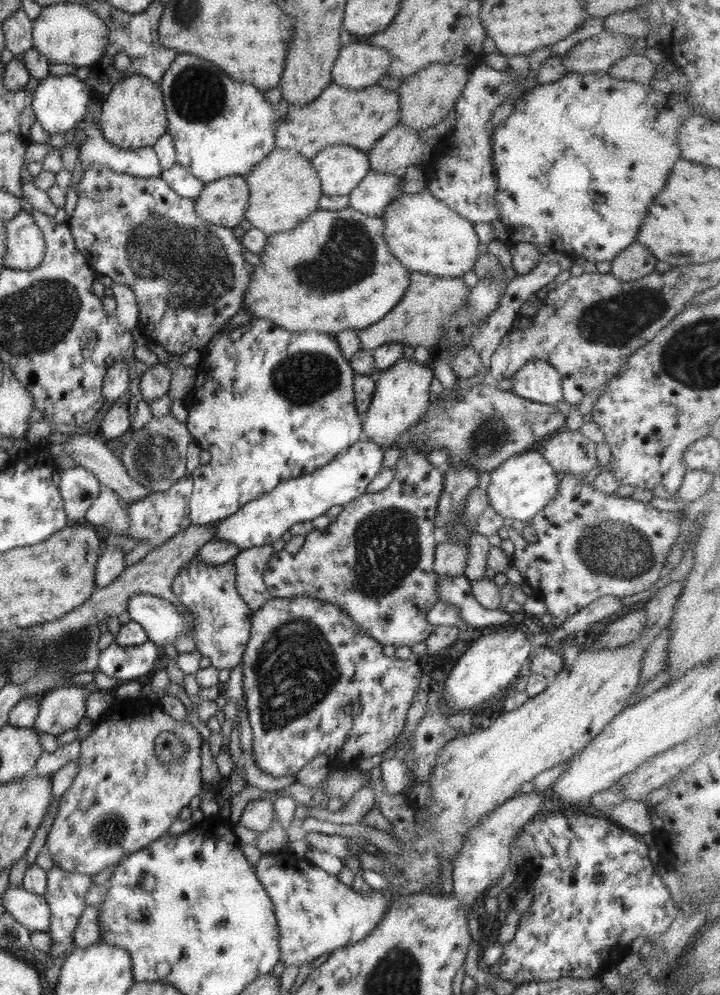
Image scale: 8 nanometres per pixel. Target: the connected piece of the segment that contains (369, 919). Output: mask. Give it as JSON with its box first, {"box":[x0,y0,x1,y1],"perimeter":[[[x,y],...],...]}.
{"box":[255,848,392,967],"perimeter":[[[264,848],[262,856],[258,860],[255,865],[255,873],[258,875],[262,886],[266,889],[266,894],[270,897],[272,904],[274,905],[274,914],[277,920],[278,931],[280,931],[280,936],[278,936],[278,949],[280,949],[280,962],[284,964],[284,967],[300,967],[306,963],[310,963],[315,961],[318,957],[321,957],[323,954],[332,953],[340,948],[348,947],[349,945],[357,944],[360,940],[363,940],[376,928],[376,923],[385,915],[385,912],[388,910],[390,899],[392,898],[392,894],[385,892],[383,890],[373,890],[370,895],[362,895],[352,889],[350,886],[346,886],[342,884],[342,881],[338,880],[336,875],[330,875],[326,873],[322,867],[318,865],[312,866],[312,878],[310,878],[310,890],[308,890],[308,876],[306,876],[306,872],[302,870],[302,868],[298,868],[298,866],[288,866],[286,862],[284,862],[284,858],[282,856],[270,856],[267,849]]]}

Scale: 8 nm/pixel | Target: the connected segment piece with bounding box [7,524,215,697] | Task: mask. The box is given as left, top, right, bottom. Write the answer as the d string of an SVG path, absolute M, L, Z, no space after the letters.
M215 524L191 525L164 544L154 547L137 563L126 567L113 584L96 589L82 606L52 622L29 627L31 633L25 638L21 650L18 649L13 654L15 657L9 662L7 680L12 684L21 684L24 697L41 697L53 689L70 684L64 680L66 674L92 672L98 668L101 653L97 647L101 636L98 623L106 617L118 617L122 614L127 610L128 600L136 594L150 594L168 600L176 606L184 619L189 617L189 610L180 604L178 598L172 593L173 580L180 569L196 556L203 544L215 539L215 536L212 536L214 526Z

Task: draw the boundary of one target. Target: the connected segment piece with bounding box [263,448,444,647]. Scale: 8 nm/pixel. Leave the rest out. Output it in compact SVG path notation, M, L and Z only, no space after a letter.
M406 448L396 464L392 483L382 492L365 493L346 504L339 517L332 519L327 528L313 529L297 553L292 555L284 549L275 552L263 574L270 597L310 596L314 600L330 602L354 619L368 636L383 645L412 647L424 642L435 629L428 622L427 611L439 602L437 574L433 569L435 548L439 541L434 520L444 490L444 471L432 466L427 457L428 454L421 448Z

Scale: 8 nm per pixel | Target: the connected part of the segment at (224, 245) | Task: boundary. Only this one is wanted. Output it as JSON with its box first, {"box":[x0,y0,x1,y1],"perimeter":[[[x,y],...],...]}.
{"box":[66,164,254,354],"perimeter":[[[93,164],[90,168],[87,168],[75,190],[78,195],[78,201],[75,212],[66,221],[66,224],[70,227],[76,249],[78,249],[82,256],[86,257],[86,260],[96,273],[110,276],[113,282],[125,284],[134,291],[140,311],[139,330],[149,343],[164,347],[168,352],[174,354],[184,354],[184,352],[192,350],[192,348],[202,349],[211,341],[211,338],[216,333],[222,330],[234,314],[242,308],[244,291],[250,282],[254,266],[250,265],[242,257],[241,249],[244,249],[244,246],[240,239],[236,239],[231,228],[210,224],[197,215],[195,212],[195,199],[178,196],[161,176],[138,178],[131,174],[114,172],[113,169],[101,164]]]}

